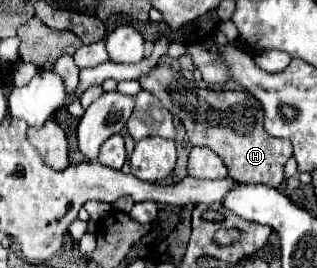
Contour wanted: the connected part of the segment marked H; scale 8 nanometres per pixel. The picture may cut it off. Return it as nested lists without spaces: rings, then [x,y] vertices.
[[[155,66],[139,82],[145,90],[153,92],[173,116],[183,122],[193,146],[207,146],[225,162],[231,178],[241,182],[263,182],[275,188],[283,184],[283,166],[293,156],[293,146],[289,140],[273,138],[265,132],[263,106],[251,92],[217,92],[195,88],[179,72],[173,72],[165,66]]]

